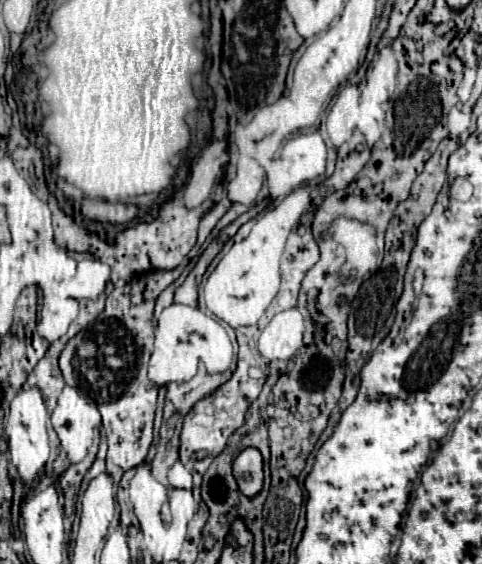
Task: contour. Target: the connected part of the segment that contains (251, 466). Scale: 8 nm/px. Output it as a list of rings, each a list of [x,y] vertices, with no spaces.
[[[250,447],[238,453],[238,457],[234,459],[234,479],[246,497],[254,497],[256,493],[260,493],[264,475],[262,475],[262,455],[258,449]]]

